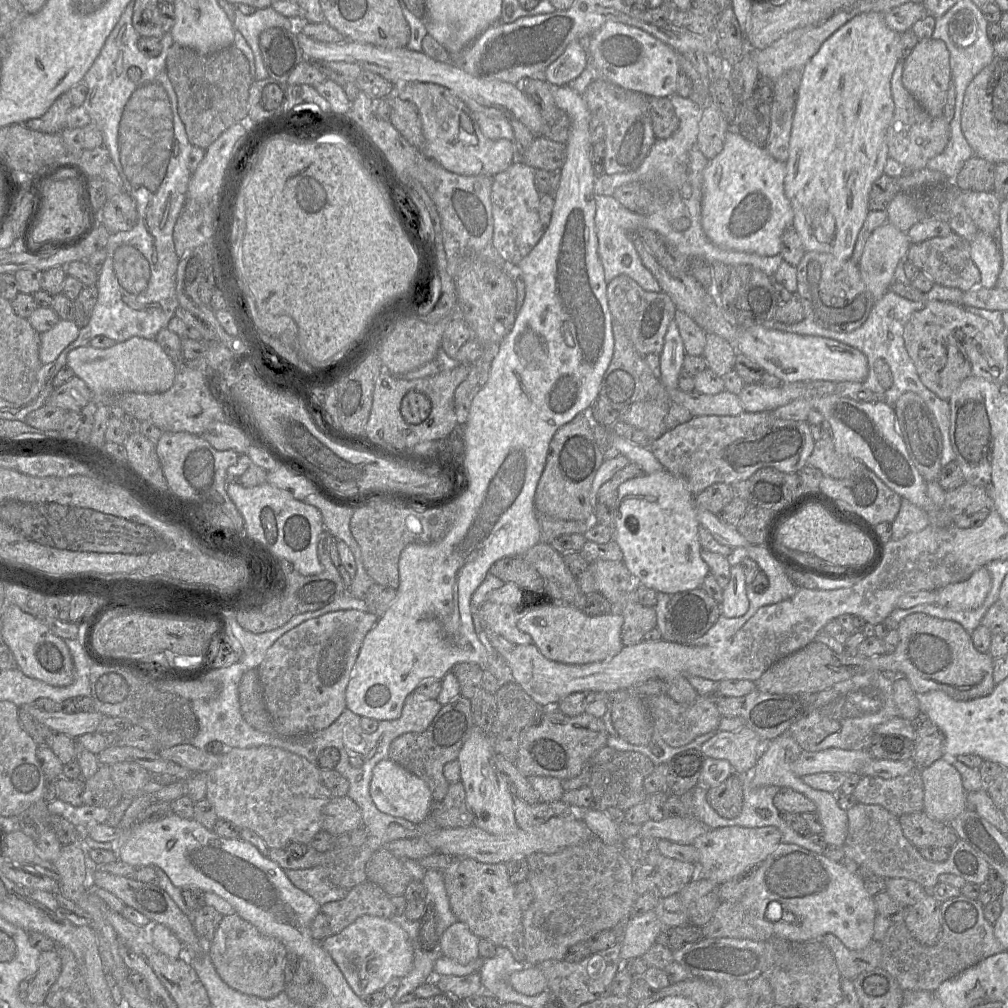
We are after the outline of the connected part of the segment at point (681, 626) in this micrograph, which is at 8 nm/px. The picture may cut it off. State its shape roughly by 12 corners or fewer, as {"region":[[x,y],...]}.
{"region":[[696,588],[671,595],[676,643],[704,635],[720,604]]}

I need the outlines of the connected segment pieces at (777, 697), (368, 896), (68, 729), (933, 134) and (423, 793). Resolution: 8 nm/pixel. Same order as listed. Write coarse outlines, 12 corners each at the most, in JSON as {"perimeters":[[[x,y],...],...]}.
{"perimeters":[[[817,693],[714,697],[722,717],[738,717],[763,741],[788,732]],[[366,881],[322,905],[334,935],[363,915],[392,918],[390,898]],[[24,709],[49,729],[73,739],[96,731],[103,715],[97,711]],[[891,78],[890,158],[906,171],[927,167],[945,149],[950,122],[928,114]],[[389,759],[369,791],[379,811],[414,824],[434,804],[426,783]]]}

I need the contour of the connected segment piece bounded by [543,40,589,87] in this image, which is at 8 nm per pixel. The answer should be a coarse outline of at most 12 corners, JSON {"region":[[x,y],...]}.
{"region":[[574,40],[546,68],[552,87],[568,85],[584,71],[589,55]]}

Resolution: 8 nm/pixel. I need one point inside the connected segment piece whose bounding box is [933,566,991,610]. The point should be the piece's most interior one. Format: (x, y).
(969, 594)

